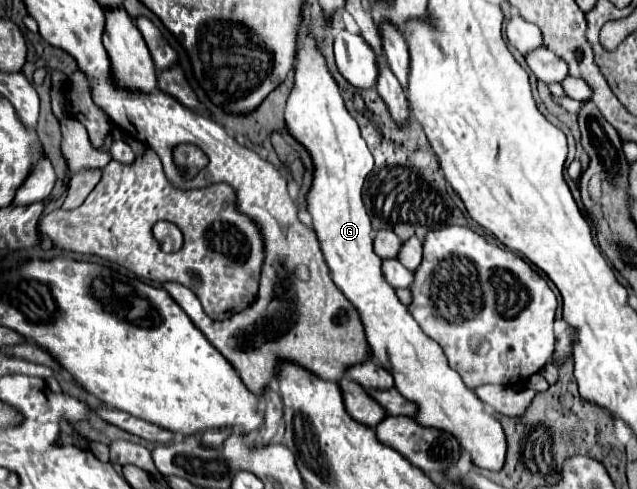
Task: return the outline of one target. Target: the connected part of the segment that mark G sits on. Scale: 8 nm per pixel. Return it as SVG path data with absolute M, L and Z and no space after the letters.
M307 24L299 36L299 54L295 66L295 86L285 108L289 132L311 152L315 180L309 192L307 208L313 216L315 234L321 242L325 262L337 288L361 312L369 346L377 364L385 366L395 378L395 388L417 402L417 420L425 426L445 428L457 440L471 460L487 470L499 470L505 462L505 434L499 420L475 396L463 378L449 366L443 350L415 322L409 308L397 298L395 288L385 280L381 258L373 252L373 228L363 206L363 184L373 170L373 154L361 138L359 126L347 112L339 86L327 70L325 58L315 46Z

